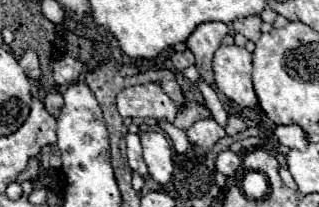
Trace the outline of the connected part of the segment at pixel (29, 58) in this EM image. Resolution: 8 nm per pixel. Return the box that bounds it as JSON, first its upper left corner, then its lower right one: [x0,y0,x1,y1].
[19,50,41,80]

